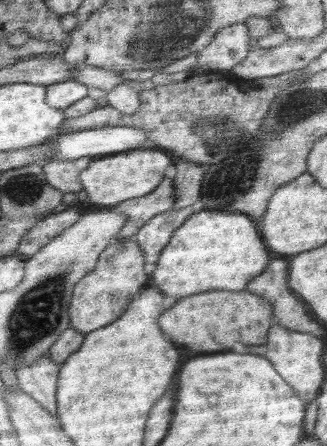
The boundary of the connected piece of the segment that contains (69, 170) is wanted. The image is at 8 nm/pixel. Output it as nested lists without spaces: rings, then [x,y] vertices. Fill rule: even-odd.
[[[97,156],[93,158],[79,158],[74,160],[51,160],[47,163],[42,163],[41,167],[43,169],[43,174],[45,174],[45,180],[47,183],[65,193],[77,193],[83,189],[82,183],[79,181],[79,175],[81,171],[87,169],[91,161],[97,159]]]

